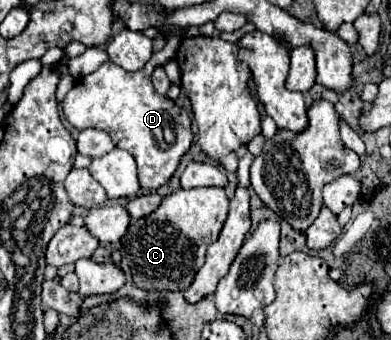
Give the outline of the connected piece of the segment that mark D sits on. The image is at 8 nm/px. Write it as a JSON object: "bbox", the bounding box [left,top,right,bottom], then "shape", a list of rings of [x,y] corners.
{"bbox":[61,35,193,191],"shape":[[[171,35],[167,39],[167,45],[161,51],[153,53],[149,63],[135,73],[129,73],[107,61],[95,73],[83,77],[61,101],[63,115],[73,127],[77,127],[79,131],[87,127],[107,131],[117,147],[133,155],[137,163],[139,185],[143,191],[155,191],[161,185],[169,183],[179,167],[181,157],[193,143],[189,115],[169,97],[159,95],[151,83],[153,71],[175,57],[179,43],[181,39],[177,35]]]}

